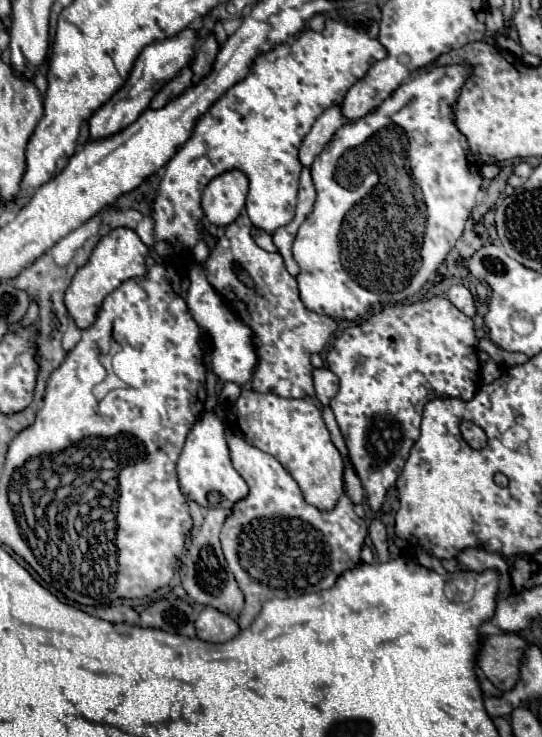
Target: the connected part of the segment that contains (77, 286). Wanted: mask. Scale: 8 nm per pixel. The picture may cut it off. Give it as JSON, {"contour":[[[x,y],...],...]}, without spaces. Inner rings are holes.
{"contour":[[[116,228],[98,242],[90,260],[74,274],[72,284],[68,286],[64,296],[68,314],[72,316],[72,320],[80,330],[88,328],[94,322],[98,308],[102,306],[102,300],[112,290],[116,290],[128,278],[140,278],[146,274],[146,262],[144,262],[146,256],[148,256],[148,248],[142,244],[138,234],[130,228]]]}

